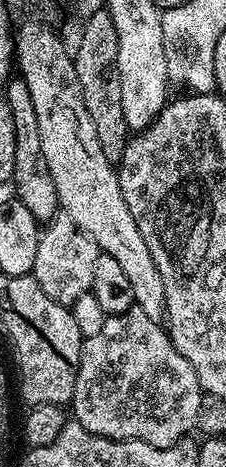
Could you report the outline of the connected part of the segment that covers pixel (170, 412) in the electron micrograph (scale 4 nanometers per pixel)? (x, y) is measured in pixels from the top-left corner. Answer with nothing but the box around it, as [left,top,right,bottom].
[69,306,204,447]

